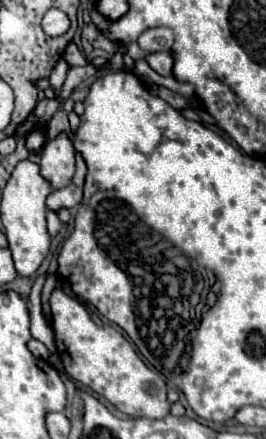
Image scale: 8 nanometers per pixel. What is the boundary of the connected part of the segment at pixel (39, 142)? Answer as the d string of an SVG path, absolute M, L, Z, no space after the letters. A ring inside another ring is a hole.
M35 128L33 132L29 132L27 134L27 148L29 150L39 150L41 146L43 146L43 142L45 142L45 138L43 138L43 128Z

